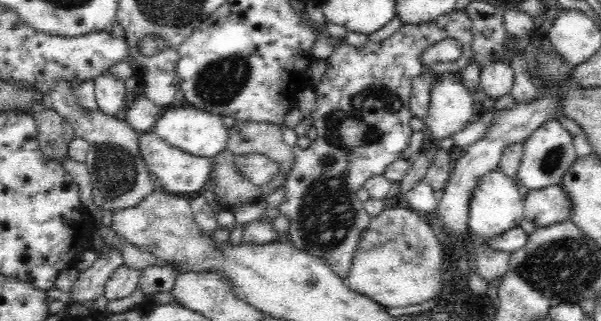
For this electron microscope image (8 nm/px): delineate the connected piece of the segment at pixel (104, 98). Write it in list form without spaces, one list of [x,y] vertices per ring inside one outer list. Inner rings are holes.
[[[106,72],[94,79],[95,99],[98,110],[116,116],[125,105],[126,87],[123,81]]]

